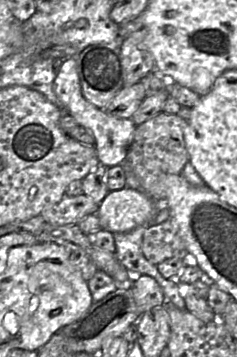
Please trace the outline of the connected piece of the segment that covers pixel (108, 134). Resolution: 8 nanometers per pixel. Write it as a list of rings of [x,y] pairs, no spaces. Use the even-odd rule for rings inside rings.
[[[75,58],[64,59],[55,80],[53,82],[54,91],[76,122],[90,129],[95,137],[95,148],[100,164],[106,168],[115,165],[122,165],[125,161],[127,151],[133,140],[136,125],[131,118],[117,118],[98,109],[90,104],[82,94],[80,79],[77,71],[77,61]]]

